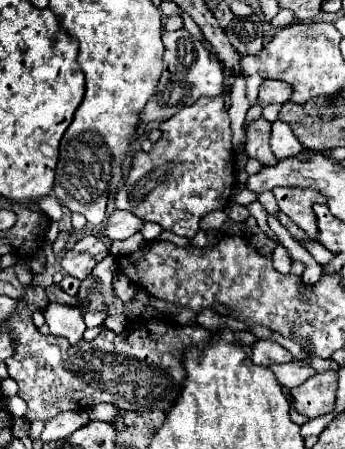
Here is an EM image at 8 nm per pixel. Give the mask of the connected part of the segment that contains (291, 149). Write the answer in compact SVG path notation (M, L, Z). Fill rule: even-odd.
M284 121L272 123L270 147L272 147L272 153L274 153L278 159L298 157L298 155L304 151L302 143L296 139L296 135L294 135L292 129L290 129L290 125L284 123Z

